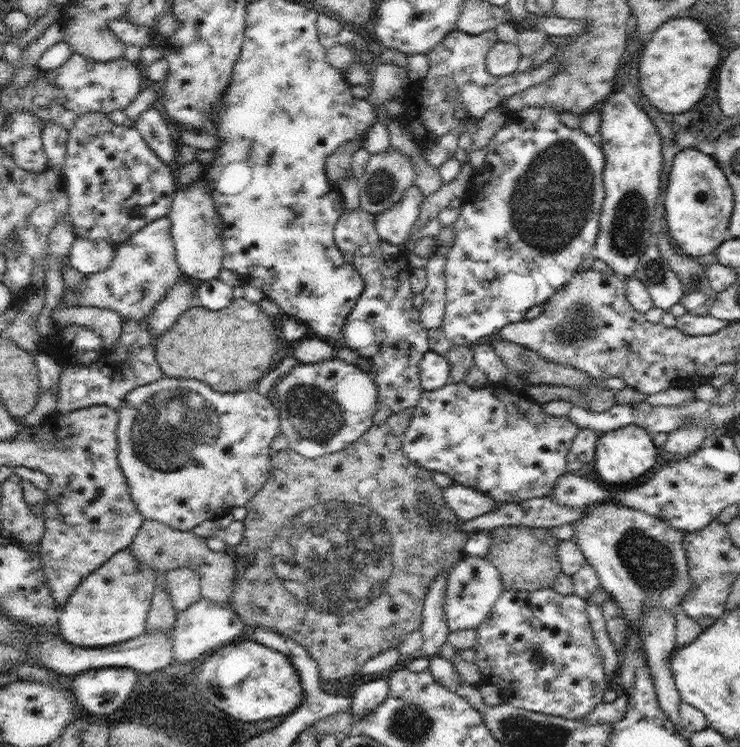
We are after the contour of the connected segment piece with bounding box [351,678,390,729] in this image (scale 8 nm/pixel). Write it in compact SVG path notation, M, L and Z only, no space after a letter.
M388 678L374 679L358 686L351 699L354 729L362 718L372 714L386 700L389 690Z

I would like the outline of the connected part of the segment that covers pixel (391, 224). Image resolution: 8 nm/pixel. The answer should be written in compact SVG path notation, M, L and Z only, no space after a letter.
M418 185L410 186L402 198L388 210L376 215L376 231L381 240L404 246L418 220L424 196Z

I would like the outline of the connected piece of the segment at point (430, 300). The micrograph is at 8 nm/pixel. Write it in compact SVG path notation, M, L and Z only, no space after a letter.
M433 252L425 266L427 285L422 290L423 306L419 308L422 326L435 329L443 322L445 313L446 277L444 276L446 257Z

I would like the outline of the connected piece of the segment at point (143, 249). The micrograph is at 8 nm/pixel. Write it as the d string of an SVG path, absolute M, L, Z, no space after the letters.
M166 216L148 223L118 244L112 264L102 272L86 275L86 282L80 286L80 290L65 290L58 307L93 306L115 310L120 313L122 322L142 321L164 299L168 289L182 279L184 273L176 262L170 219Z

